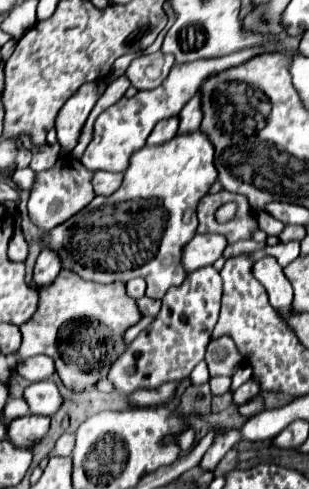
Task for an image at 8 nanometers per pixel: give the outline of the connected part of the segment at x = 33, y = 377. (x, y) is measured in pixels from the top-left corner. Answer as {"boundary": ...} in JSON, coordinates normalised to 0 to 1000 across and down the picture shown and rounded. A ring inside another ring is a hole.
{"boundary":[[[107,728],[107,732],[87,732],[74,740],[61,740],[55,748],[55,765],[87,773],[94,781],[133,781],[133,777],[152,777],[178,765],[178,744],[172,744],[172,732],[152,732],[152,728]]]}

